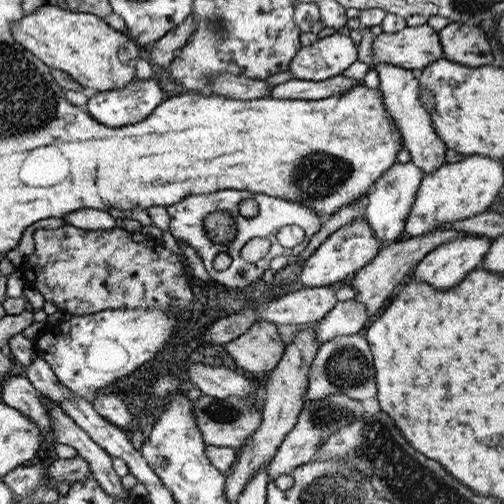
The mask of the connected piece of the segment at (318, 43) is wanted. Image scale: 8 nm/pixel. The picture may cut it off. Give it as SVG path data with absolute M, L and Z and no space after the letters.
M325 32L314 43L301 47L288 70L298 80L322 81L341 75L358 60L358 46L348 35Z

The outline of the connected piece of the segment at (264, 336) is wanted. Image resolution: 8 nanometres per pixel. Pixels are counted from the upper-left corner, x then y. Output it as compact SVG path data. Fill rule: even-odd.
M256 320L248 331L227 342L224 352L236 366L264 377L276 368L286 348L278 327L266 320Z

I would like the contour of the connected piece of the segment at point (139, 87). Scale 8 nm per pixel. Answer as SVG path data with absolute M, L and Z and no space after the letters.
M157 77L149 79L132 79L120 89L108 89L104 92L90 93L84 108L96 121L108 127L120 127L136 124L150 116L150 113L163 101L164 91Z

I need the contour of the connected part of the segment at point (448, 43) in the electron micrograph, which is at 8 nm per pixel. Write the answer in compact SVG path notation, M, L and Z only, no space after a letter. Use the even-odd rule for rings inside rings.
M451 21L439 32L444 58L467 67L491 65L494 52L480 25Z

